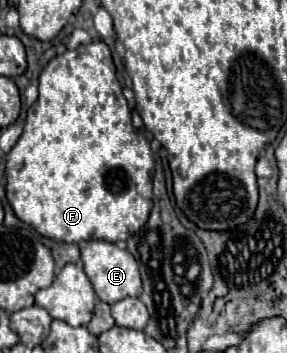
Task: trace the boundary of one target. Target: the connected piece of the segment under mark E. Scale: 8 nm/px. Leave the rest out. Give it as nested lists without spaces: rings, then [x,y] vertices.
[[[89,240],[81,250],[81,260],[85,264],[85,274],[93,284],[99,300],[107,304],[115,304],[127,296],[139,296],[142,292],[142,280],[139,266],[135,258],[121,246],[105,242],[105,240]]]

